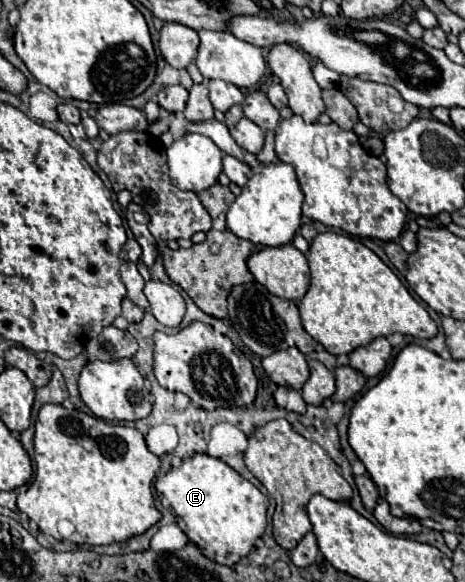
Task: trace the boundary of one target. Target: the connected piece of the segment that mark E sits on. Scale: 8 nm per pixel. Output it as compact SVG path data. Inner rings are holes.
M207 454L185 458L179 468L171 468L165 476L157 478L155 490L161 504L175 514L179 528L183 528L189 540L217 564L237 564L265 532L267 496L219 458Z

